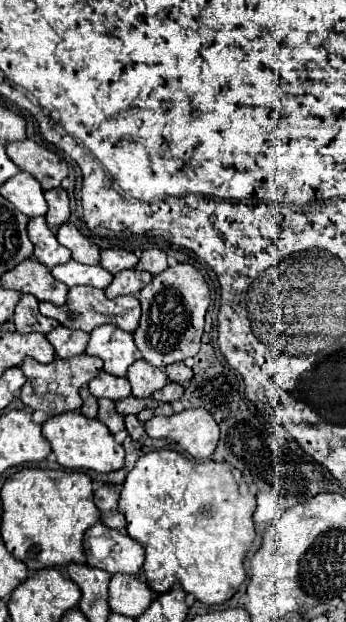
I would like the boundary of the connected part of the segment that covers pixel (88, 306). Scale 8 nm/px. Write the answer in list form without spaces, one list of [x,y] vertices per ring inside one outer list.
[[[70,287],[68,299],[62,307],[54,307],[52,303],[40,303],[40,313],[46,317],[56,319],[60,325],[70,327],[70,329],[82,329],[90,333],[94,327],[104,325],[104,323],[114,323],[124,331],[136,331],[138,319],[140,319],[140,301],[134,295],[120,295],[118,299],[106,299],[102,289],[96,287]]]

